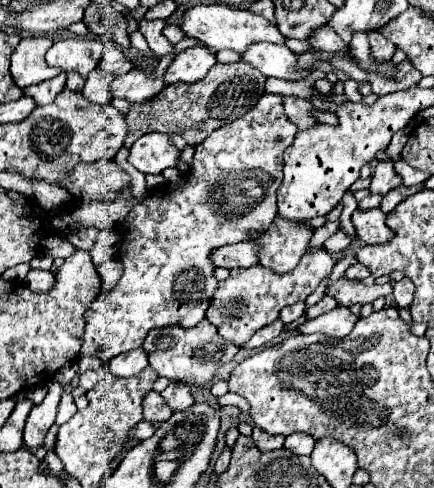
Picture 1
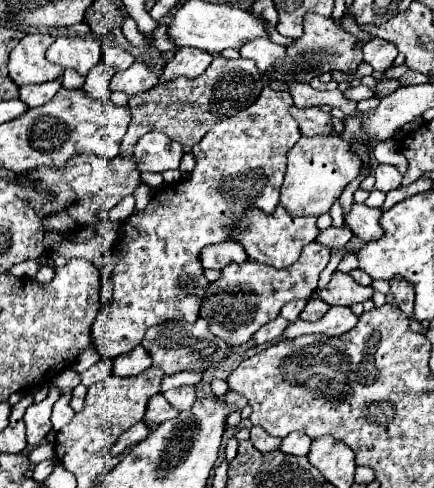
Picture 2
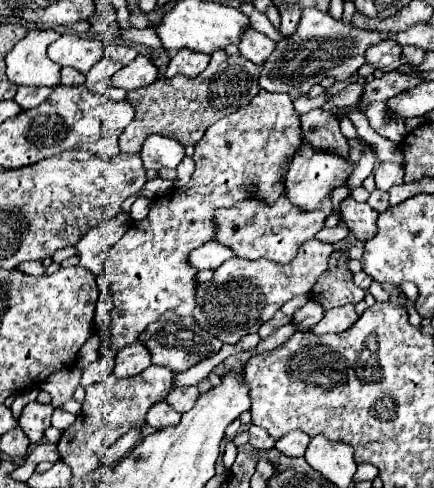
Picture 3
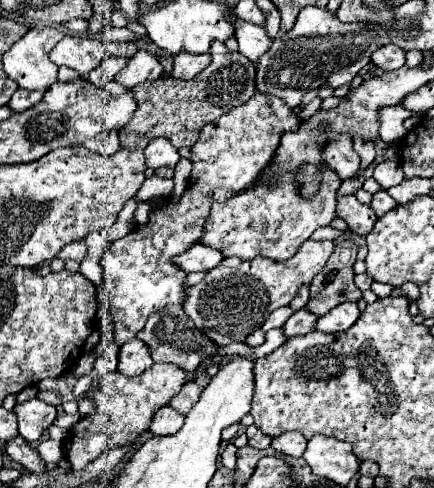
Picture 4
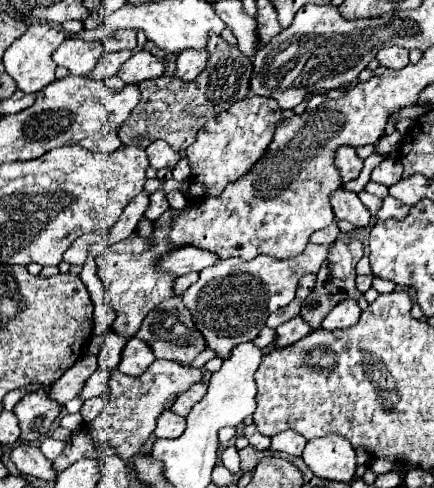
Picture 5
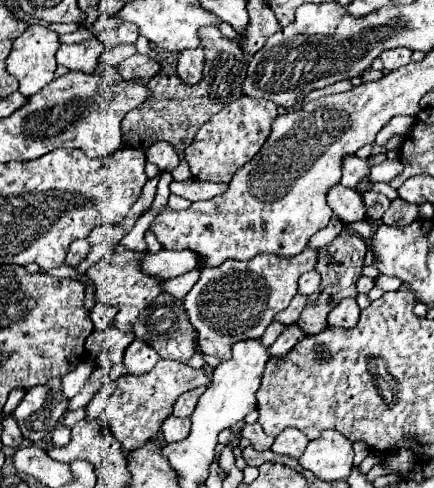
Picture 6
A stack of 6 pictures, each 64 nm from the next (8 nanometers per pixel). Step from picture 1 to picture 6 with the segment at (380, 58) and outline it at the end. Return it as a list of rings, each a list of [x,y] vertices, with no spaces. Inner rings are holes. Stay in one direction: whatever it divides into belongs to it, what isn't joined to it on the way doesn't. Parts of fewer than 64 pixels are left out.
[[[394,48],[394,50],[384,50],[382,52],[382,62],[384,62],[384,68],[390,72],[390,70],[396,70],[396,68],[402,68],[404,64],[410,64],[412,62],[412,50],[408,48]]]

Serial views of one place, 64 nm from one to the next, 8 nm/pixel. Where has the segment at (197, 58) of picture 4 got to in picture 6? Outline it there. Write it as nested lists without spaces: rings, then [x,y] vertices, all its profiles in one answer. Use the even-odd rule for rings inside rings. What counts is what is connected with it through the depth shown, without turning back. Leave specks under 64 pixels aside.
[[[194,48],[194,50],[184,50],[178,58],[178,76],[186,84],[198,84],[202,80],[202,70],[204,70],[204,50]]]

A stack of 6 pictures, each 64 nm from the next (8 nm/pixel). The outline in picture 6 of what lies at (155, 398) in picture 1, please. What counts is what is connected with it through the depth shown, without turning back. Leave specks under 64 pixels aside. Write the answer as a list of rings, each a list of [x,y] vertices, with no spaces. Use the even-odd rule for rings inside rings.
[[[170,416],[164,420],[162,424],[162,434],[164,434],[164,440],[166,442],[180,442],[188,436],[190,432],[190,418],[176,418],[176,416]]]

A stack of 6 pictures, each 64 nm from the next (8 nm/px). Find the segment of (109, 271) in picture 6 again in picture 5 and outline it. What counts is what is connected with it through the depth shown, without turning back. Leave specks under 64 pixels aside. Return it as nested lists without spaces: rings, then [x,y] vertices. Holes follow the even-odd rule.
[[[176,210],[164,212],[154,222],[154,244],[142,240],[138,234],[130,236],[128,240],[120,240],[112,244],[104,254],[96,258],[98,264],[98,276],[104,286],[104,300],[116,310],[116,318],[112,324],[112,330],[126,340],[135,337],[144,316],[156,308],[164,298],[172,296],[172,284],[174,276],[164,274],[158,270],[158,260],[164,256],[164,252],[174,250],[174,246],[168,242],[168,230],[170,230],[170,218],[176,214]]]

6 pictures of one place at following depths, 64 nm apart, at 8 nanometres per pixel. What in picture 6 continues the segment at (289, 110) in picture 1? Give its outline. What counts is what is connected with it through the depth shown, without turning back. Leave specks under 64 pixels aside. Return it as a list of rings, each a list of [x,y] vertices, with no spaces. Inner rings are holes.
[[[346,156],[344,166],[342,166],[342,186],[356,188],[362,180],[370,176],[370,164],[368,160],[360,160],[358,156]]]

